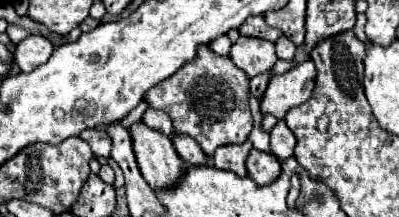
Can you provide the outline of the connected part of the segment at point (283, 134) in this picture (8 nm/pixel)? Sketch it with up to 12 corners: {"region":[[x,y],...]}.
{"region":[[284,121],[270,131],[270,151],[280,159],[294,153],[296,137]]}

